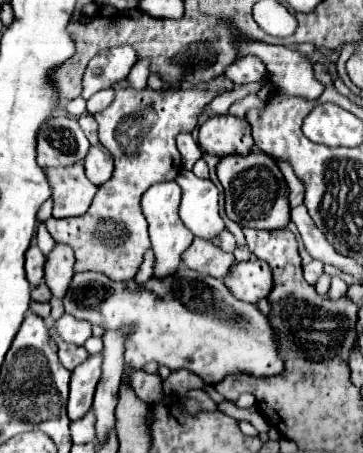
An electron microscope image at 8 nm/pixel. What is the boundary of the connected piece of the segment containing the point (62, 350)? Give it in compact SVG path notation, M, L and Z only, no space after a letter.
M50 327L50 335L54 337L54 341L58 343L58 357L60 357L60 363L72 371L76 365L80 365L82 361L86 361L90 355L84 347L78 347L78 345L70 345L70 343L64 343L56 337L56 331Z

